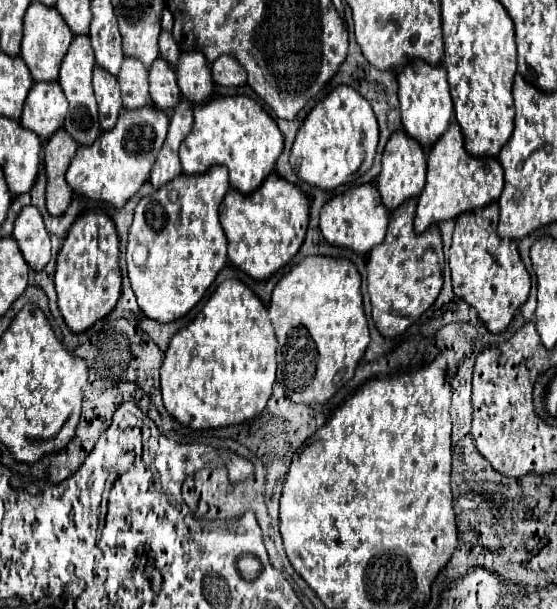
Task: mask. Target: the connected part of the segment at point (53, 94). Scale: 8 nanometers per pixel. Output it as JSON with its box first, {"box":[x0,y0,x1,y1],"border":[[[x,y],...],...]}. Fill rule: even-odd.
{"box":[20,82,68,142],"border":[[[36,82],[26,98],[20,124],[46,142],[64,126],[66,110],[68,102],[58,82]]]}

